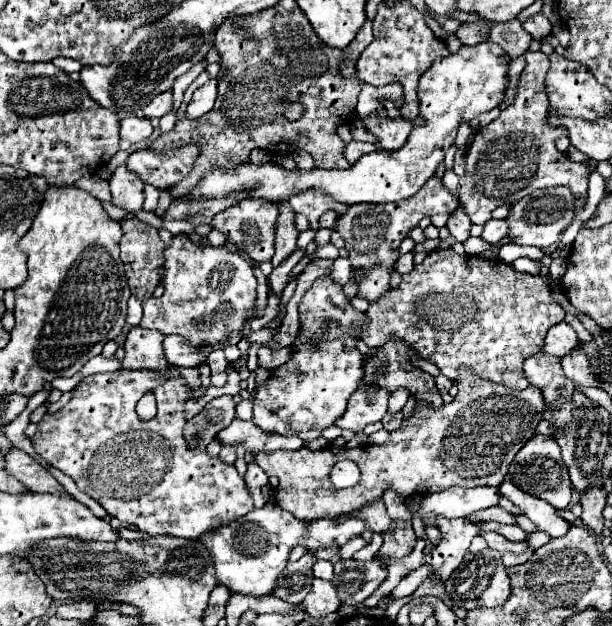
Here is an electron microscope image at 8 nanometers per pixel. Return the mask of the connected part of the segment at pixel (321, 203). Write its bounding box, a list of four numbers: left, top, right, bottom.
[289,189,348,229]

